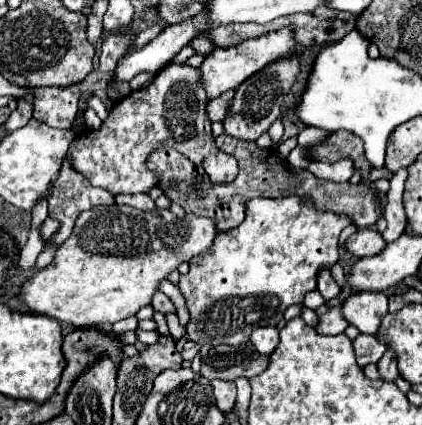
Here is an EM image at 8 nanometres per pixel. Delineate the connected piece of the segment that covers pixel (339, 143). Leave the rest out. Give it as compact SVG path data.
M334 131L324 145L318 145L318 147L310 149L310 155L316 161L328 161L328 163L334 163L334 161L338 161L342 157L350 157L354 161L354 167L360 169L362 181L368 181L370 163L364 157L364 149L362 149L360 137L356 137L354 133Z

